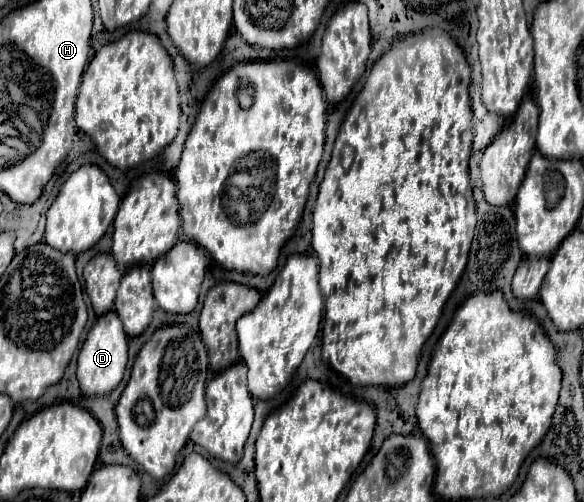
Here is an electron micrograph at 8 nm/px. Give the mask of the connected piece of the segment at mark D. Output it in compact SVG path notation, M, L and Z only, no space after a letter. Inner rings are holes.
M113 312L99 316L85 344L81 346L81 352L77 358L77 380L81 386L81 394L97 398L113 392L123 380L125 366L127 366L127 338L125 338L125 332L121 330L121 320Z

